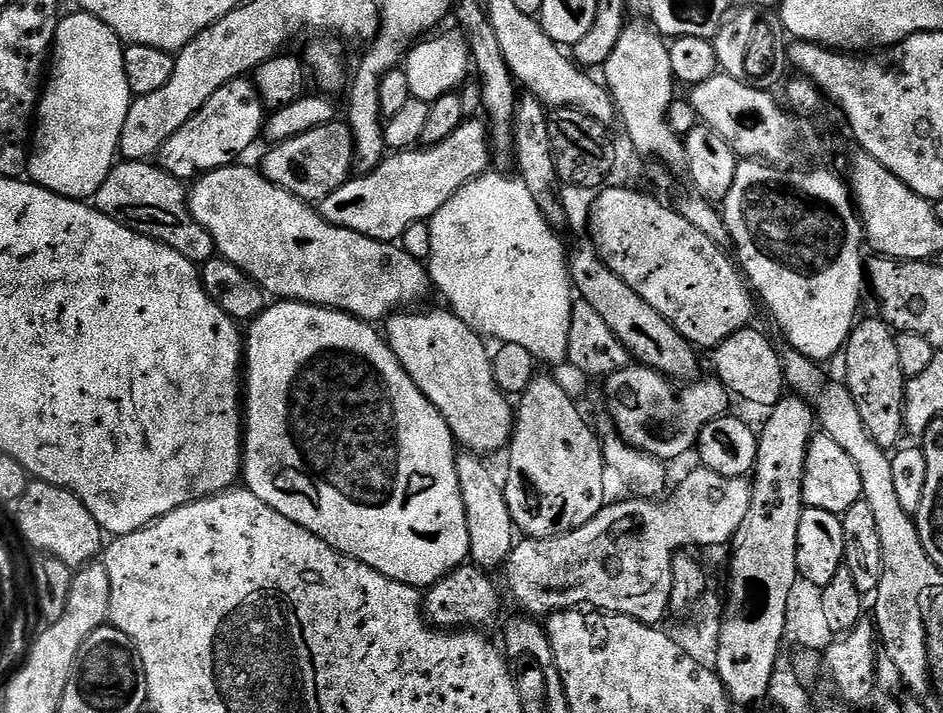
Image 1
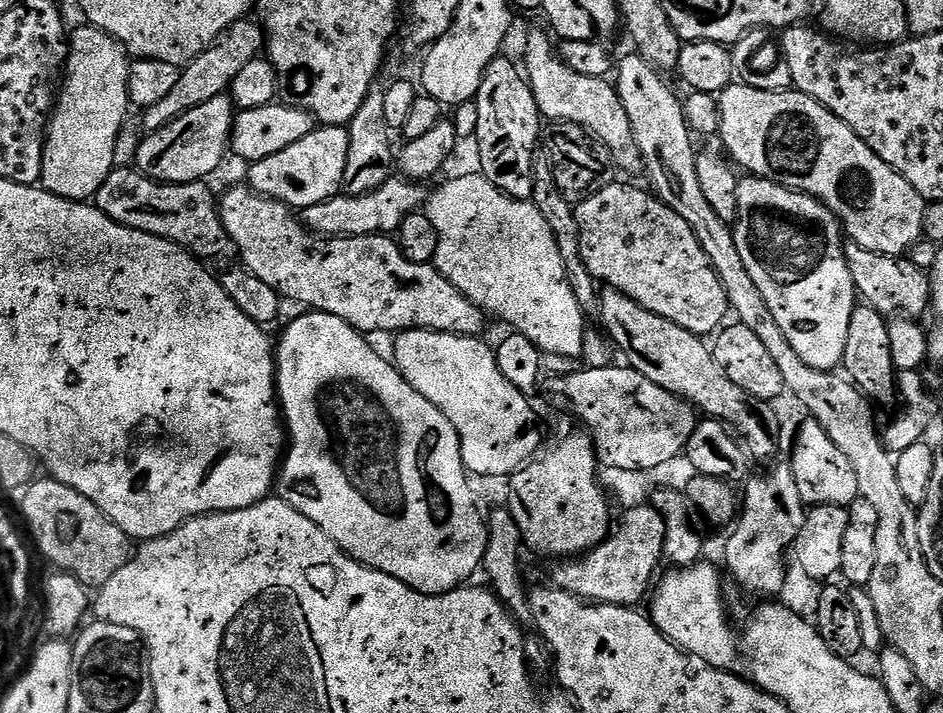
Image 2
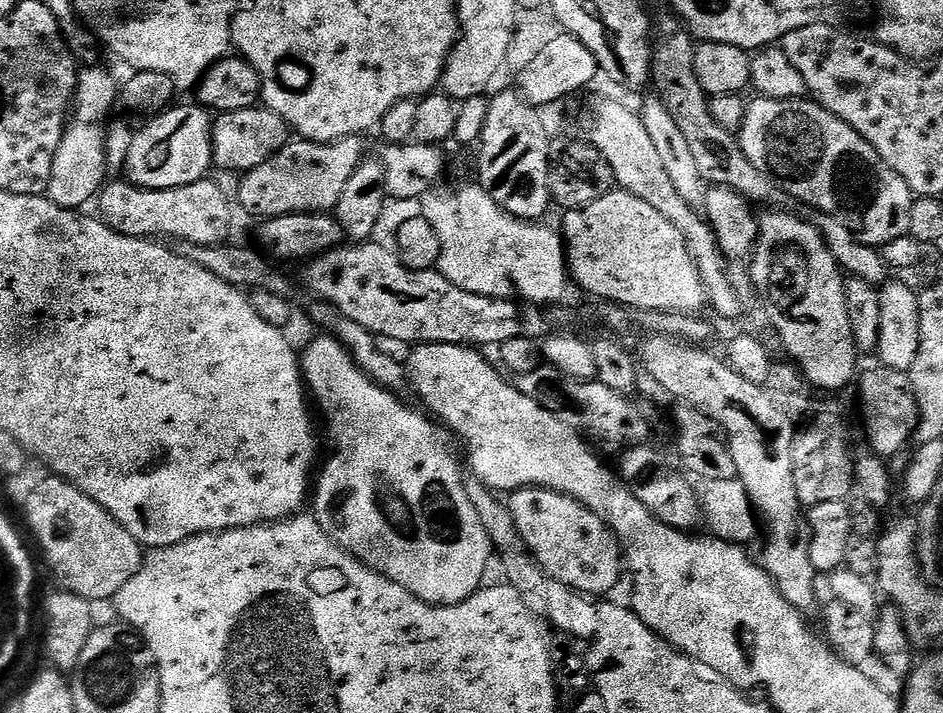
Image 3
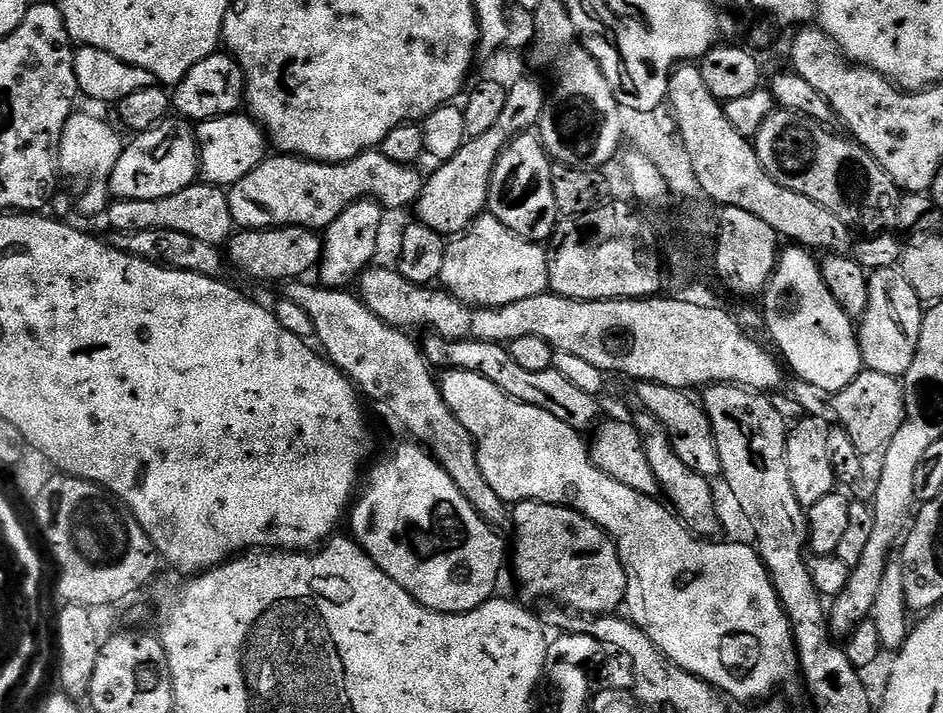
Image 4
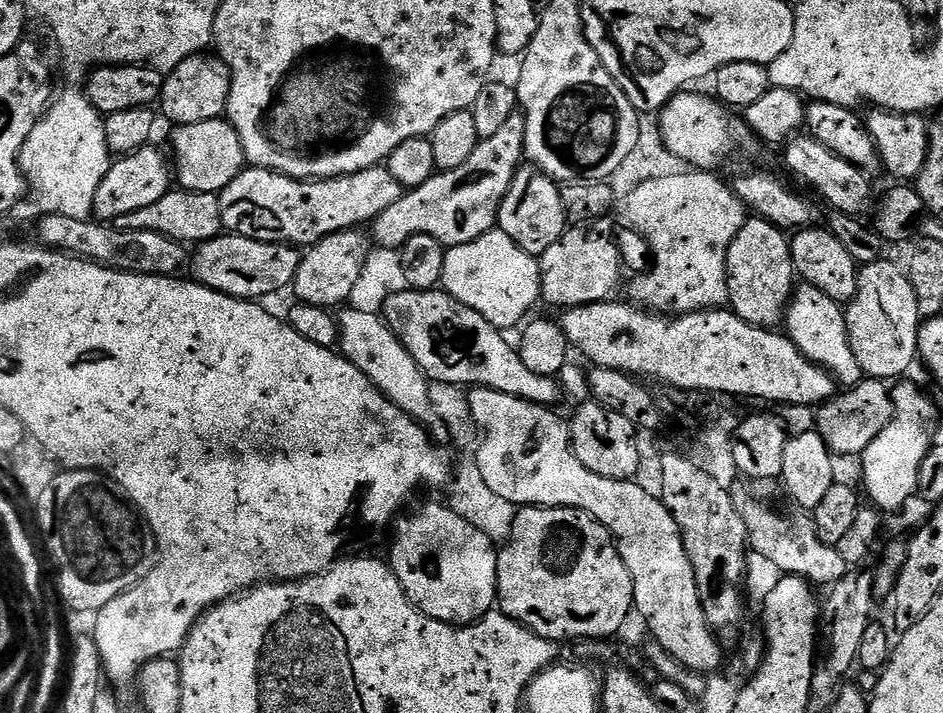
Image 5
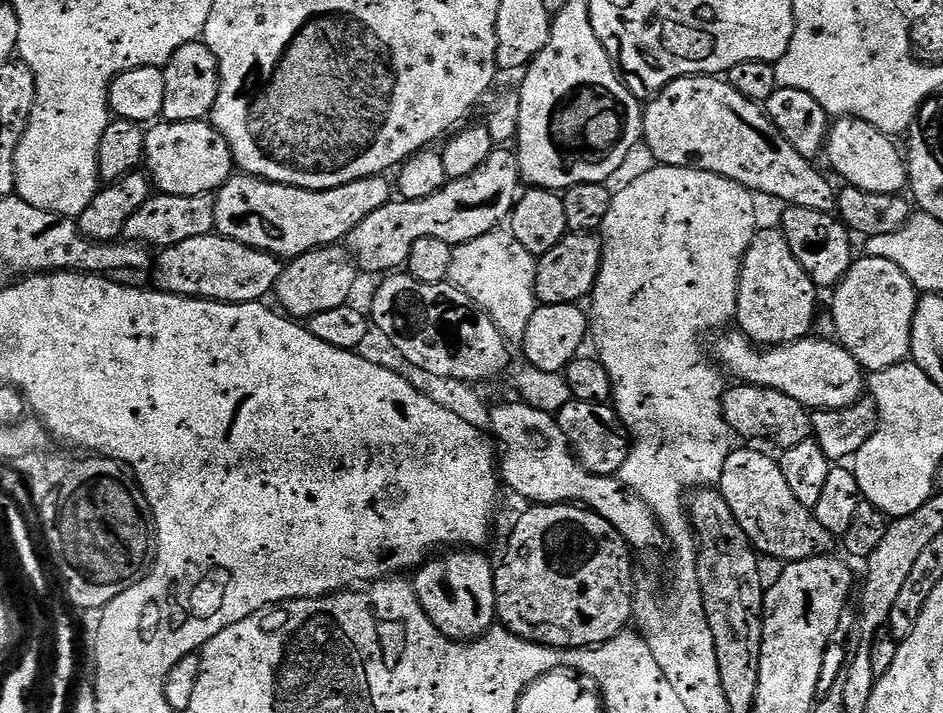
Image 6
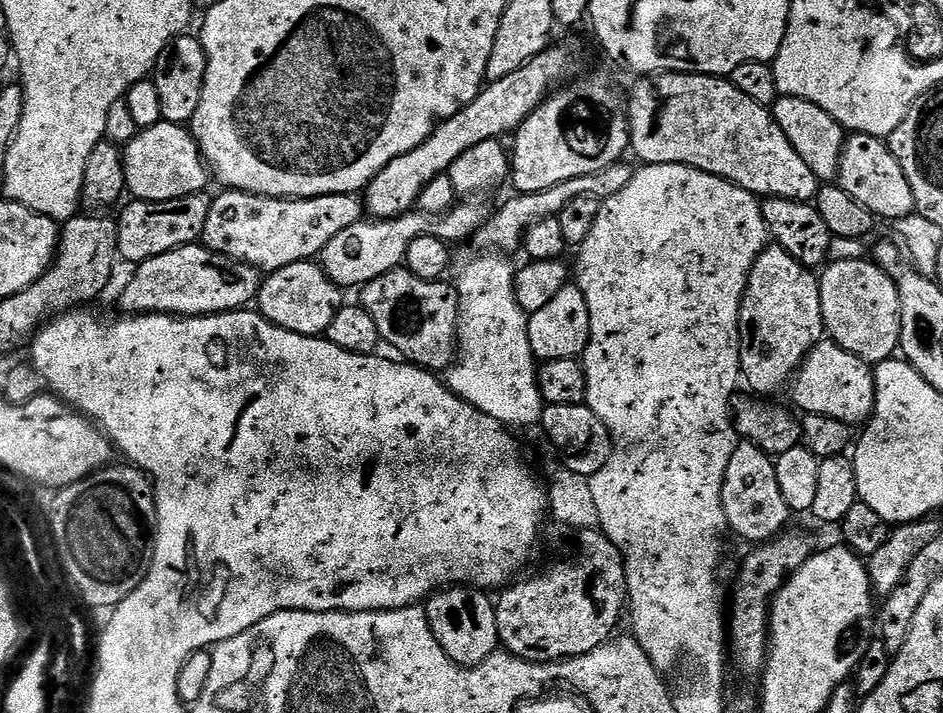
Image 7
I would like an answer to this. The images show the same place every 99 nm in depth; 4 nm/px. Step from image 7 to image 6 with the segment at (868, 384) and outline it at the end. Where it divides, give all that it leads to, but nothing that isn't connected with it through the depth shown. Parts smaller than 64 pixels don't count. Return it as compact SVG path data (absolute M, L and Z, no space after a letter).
M728 330L715 337L716 356L714 352L714 360L729 377L731 377L730 375L737 376L735 378L737 381L780 391L788 398L800 403L807 410L838 410L857 404L866 392L865 369L861 368L860 363L835 339L812 339L795 340L793 344L782 344L779 348L764 348L761 350L759 347L753 346L743 332Z

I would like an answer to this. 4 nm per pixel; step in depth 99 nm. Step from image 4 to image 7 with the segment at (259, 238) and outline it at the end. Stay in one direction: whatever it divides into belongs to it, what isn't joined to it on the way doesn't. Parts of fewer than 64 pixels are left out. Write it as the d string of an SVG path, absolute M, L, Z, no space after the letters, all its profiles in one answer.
M203 243L187 244L181 248L170 250L166 254L158 254L158 258L150 258L146 262L135 265L132 281L124 288L120 296L123 311L128 314L147 314L161 312L167 316L213 316L219 312L239 312L247 309L248 304L260 294L262 273L260 269L214 252Z

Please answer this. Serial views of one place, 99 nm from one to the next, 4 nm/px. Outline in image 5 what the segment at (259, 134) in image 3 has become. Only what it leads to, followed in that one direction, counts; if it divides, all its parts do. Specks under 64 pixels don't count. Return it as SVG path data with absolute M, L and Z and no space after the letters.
M227 119L181 124L171 130L173 132L170 156L174 161L174 180L183 191L219 194L244 171L246 161L242 142L238 138L238 130L234 130L234 126L229 124Z

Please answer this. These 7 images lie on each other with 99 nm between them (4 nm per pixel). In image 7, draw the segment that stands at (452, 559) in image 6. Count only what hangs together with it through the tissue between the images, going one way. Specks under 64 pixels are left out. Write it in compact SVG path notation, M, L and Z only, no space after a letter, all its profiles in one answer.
M453 586L435 593L426 604L428 625L438 646L442 646L442 650L446 650L449 658L454 663L461 664L463 668L473 668L486 662L486 658L490 658L501 647L498 622L496 621L496 605L491 599L488 601L484 596L487 595L483 591L474 588Z

